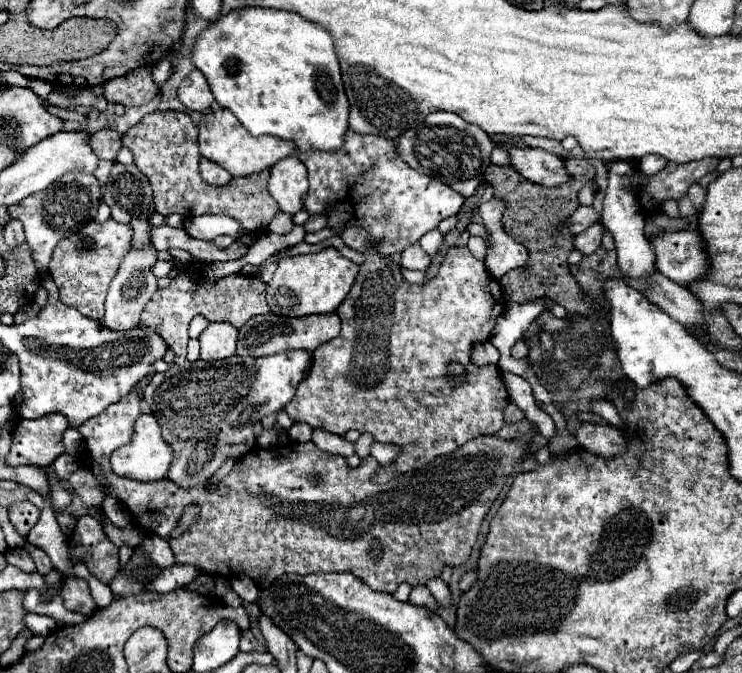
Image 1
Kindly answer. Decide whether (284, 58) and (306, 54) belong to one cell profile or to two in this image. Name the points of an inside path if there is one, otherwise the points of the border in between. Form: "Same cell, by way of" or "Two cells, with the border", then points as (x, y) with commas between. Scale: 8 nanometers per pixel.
Same cell, by way of (295, 58)

